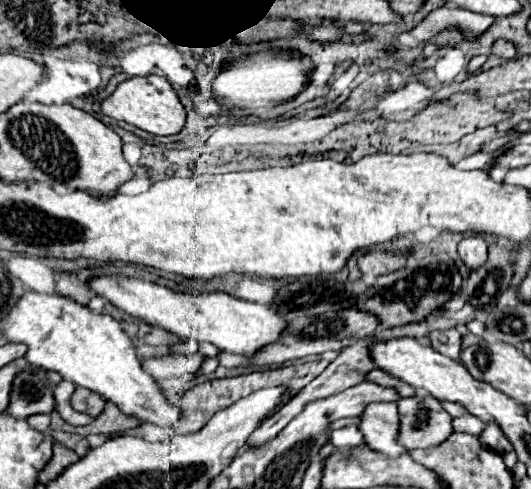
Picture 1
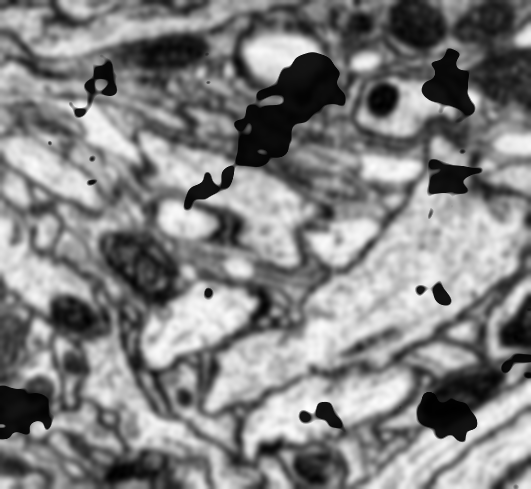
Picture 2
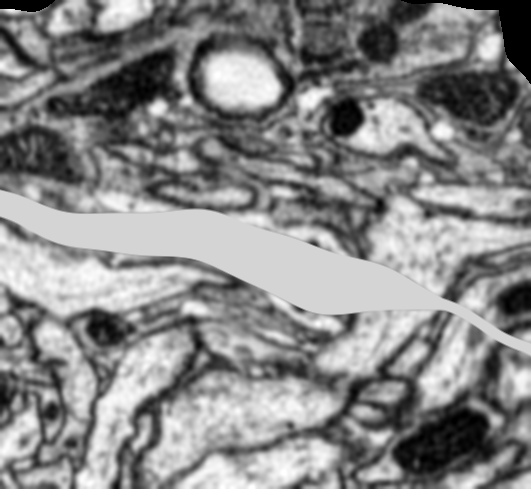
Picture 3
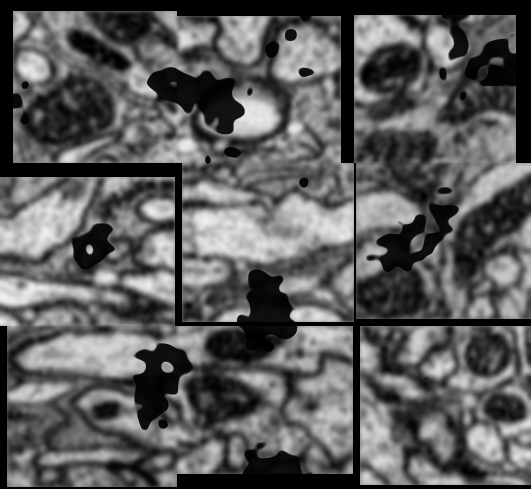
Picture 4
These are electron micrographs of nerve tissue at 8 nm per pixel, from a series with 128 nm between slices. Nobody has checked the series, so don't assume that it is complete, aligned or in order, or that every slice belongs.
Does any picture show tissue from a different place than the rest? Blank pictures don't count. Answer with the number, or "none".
none

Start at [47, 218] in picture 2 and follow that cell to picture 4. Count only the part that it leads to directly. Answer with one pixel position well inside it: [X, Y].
[504, 270]

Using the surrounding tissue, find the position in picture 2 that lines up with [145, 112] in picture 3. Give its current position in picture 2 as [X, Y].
[184, 85]

